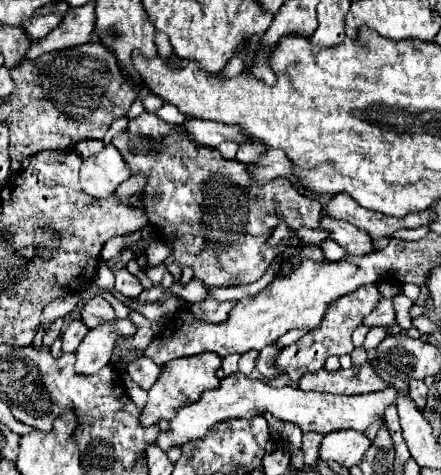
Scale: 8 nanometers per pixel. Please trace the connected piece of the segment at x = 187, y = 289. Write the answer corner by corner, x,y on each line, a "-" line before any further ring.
194,277
185,286
179,281
175,281
174,284
168,288
169,294
180,296
190,302
190,304
195,304
206,300
208,291
209,288
204,286
204,283
201,280

